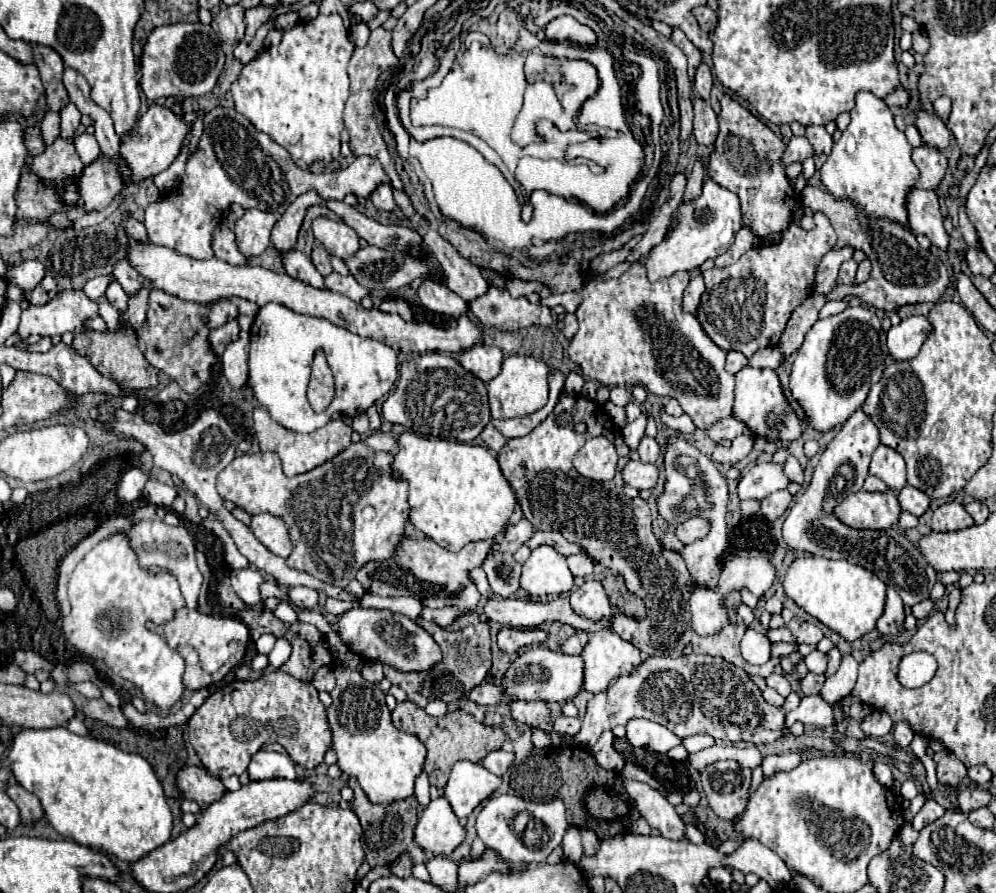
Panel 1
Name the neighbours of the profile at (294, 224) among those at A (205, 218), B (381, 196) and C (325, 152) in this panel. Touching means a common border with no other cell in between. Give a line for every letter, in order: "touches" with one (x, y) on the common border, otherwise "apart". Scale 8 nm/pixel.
A: touches (298, 196)
B: apart
C: apart

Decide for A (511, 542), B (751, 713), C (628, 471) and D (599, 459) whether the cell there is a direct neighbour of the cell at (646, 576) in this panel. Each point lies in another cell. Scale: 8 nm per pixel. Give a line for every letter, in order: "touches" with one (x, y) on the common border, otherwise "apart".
A: touches (529, 522)
B: touches (703, 654)
C: touches (622, 469)
D: touches (583, 445)

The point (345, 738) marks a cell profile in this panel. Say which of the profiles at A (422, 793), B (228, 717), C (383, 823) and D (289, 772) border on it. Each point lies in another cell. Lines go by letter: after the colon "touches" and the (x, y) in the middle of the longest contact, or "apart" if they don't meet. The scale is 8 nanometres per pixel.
A: touches (415, 781)
B: touches (329, 726)
C: touches (370, 800)
D: apart

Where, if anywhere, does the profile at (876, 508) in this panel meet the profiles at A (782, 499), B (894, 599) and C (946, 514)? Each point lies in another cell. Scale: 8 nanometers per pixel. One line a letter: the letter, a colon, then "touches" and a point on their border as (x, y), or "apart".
A: apart
B: apart
C: apart

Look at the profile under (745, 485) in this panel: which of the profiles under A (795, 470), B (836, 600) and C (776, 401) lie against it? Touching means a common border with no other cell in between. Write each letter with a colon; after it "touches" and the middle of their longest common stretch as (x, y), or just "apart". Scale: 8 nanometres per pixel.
A: touches (784, 474)
B: apart
C: apart

